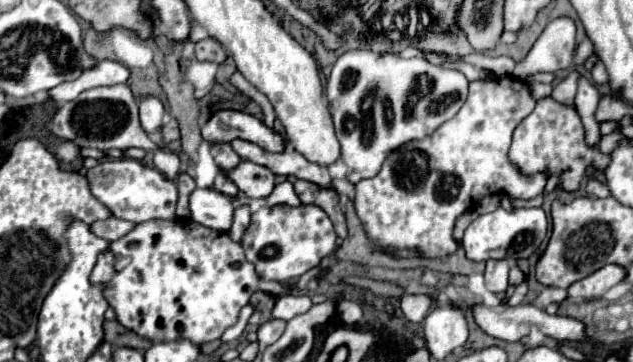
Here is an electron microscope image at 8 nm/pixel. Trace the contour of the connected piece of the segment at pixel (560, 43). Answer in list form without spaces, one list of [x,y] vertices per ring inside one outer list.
[[[561,17],[551,21],[541,37],[535,41],[529,55],[513,69],[513,77],[525,81],[527,75],[537,71],[559,71],[569,69],[573,63],[565,61],[565,49],[573,49],[575,25],[571,19]]]

